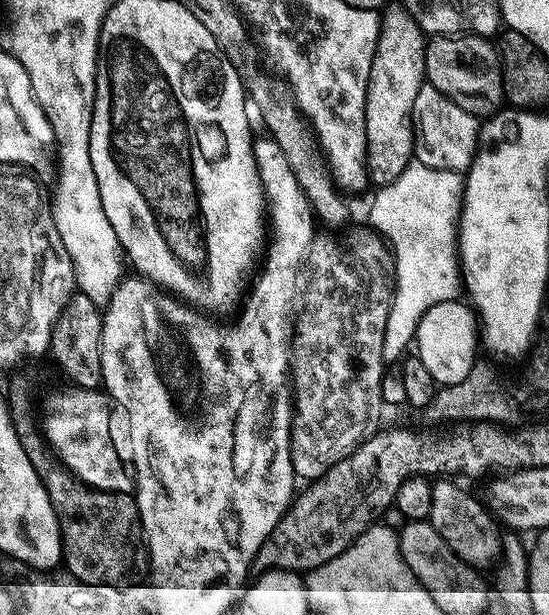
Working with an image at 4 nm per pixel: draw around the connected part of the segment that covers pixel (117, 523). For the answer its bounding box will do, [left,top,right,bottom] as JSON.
[28,450,142,587]

